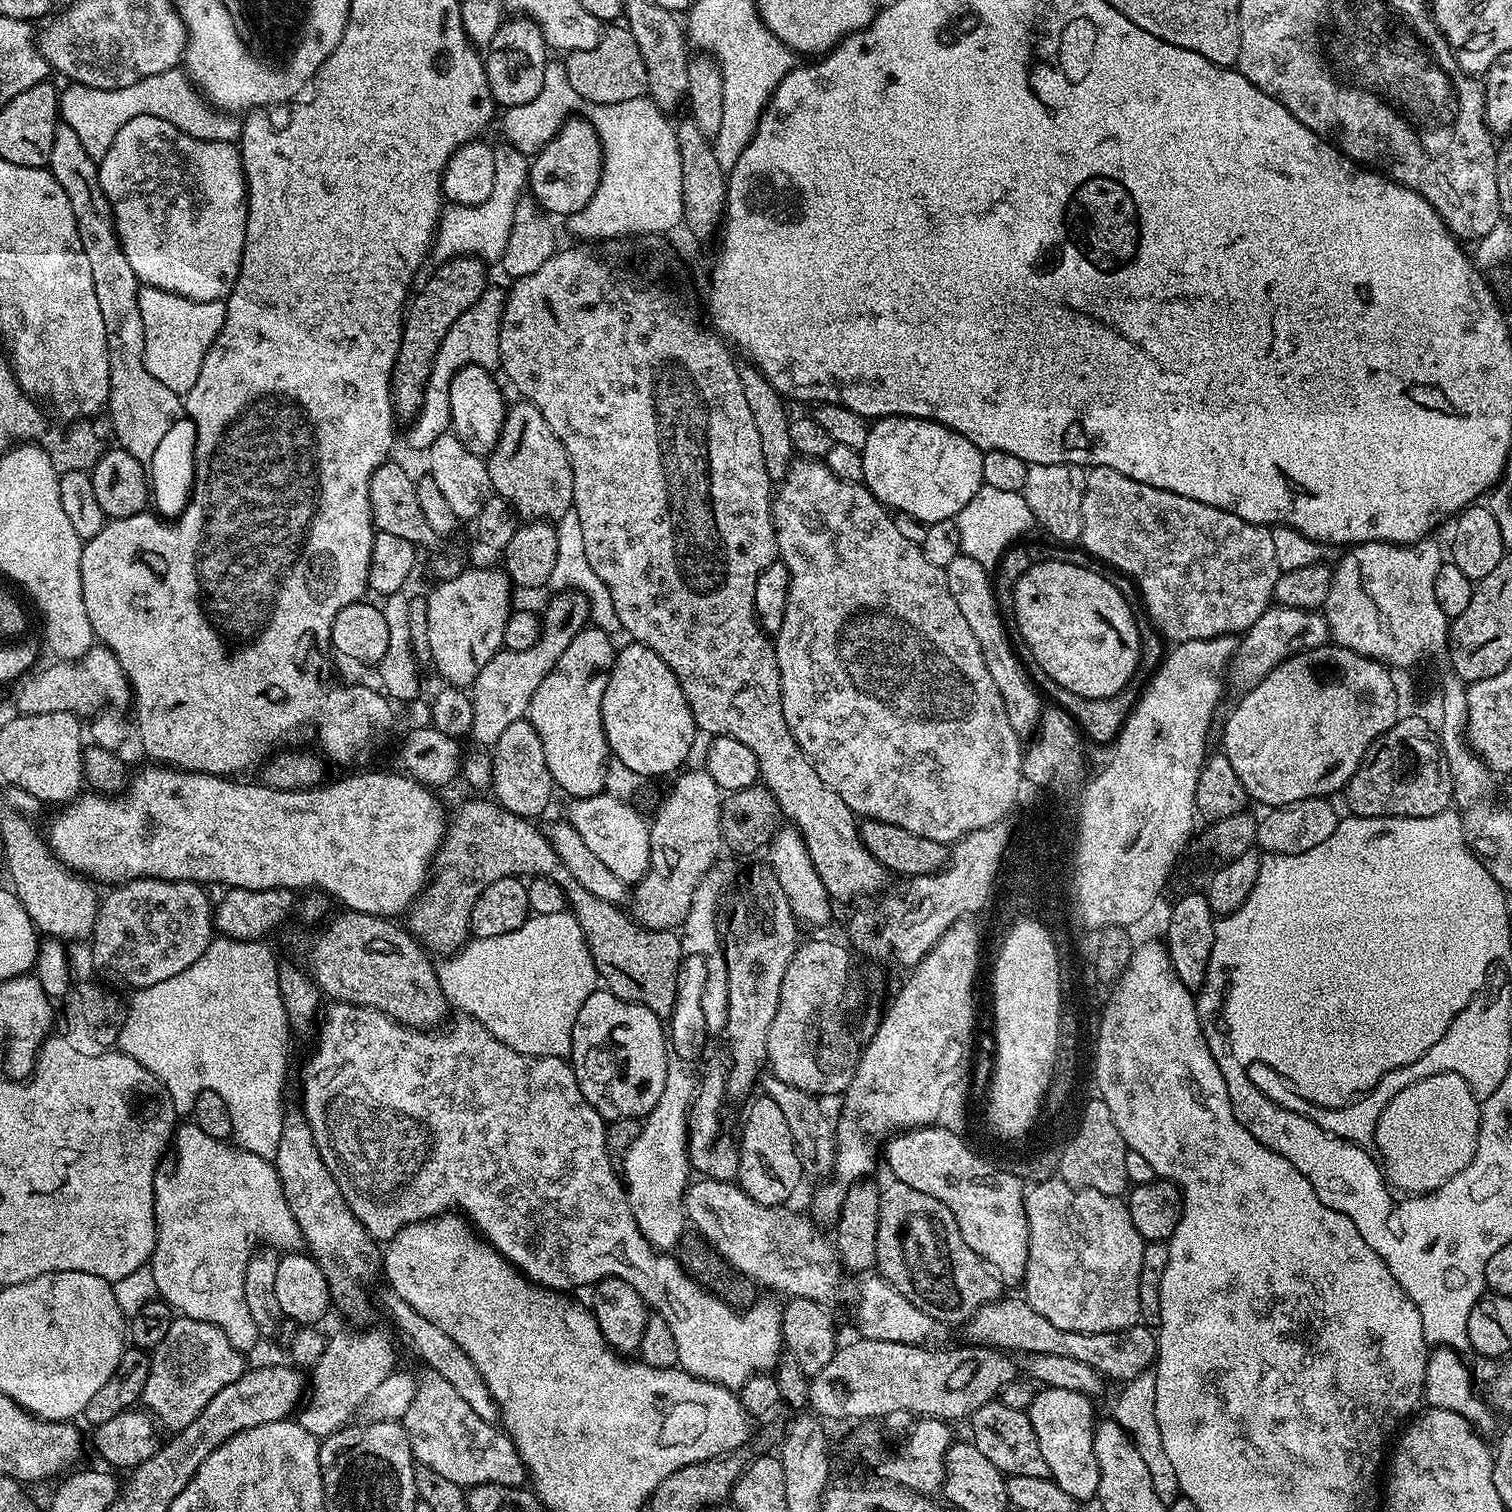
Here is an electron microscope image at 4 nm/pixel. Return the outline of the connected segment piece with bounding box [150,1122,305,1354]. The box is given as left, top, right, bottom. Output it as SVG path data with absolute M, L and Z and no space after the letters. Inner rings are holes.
M195 1122L181 1123L170 1145L170 1158L156 1170L154 1210L156 1211L156 1245L150 1267L159 1299L181 1316L218 1326L230 1338L230 1346L245 1354L262 1340L254 1317L246 1310L246 1262L250 1262L258 1242L277 1250L300 1250L305 1247L302 1230L290 1214L282 1182L273 1161L258 1158L228 1140L210 1138L198 1130Z

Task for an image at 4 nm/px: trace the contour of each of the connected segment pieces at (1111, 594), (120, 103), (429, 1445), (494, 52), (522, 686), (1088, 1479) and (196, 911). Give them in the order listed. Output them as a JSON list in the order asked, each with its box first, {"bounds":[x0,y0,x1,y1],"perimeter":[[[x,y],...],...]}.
[{"bounds":[1013,558,1140,698],"perimeter":[[[1063,558],[1057,560],[1040,560],[1032,562],[1024,574],[1018,577],[1016,585],[1013,586],[1013,614],[1015,616],[1015,631],[1020,631],[1019,639],[1030,648],[1034,659],[1038,665],[1054,680],[1060,687],[1073,691],[1074,694],[1081,695],[1082,698],[1110,698],[1118,694],[1124,688],[1133,683],[1132,675],[1137,674],[1140,668],[1140,629],[1135,625],[1134,616],[1130,612],[1130,607],[1122,598],[1122,594],[1115,589],[1110,580],[1102,574],[1096,574],[1093,570],[1084,569],[1082,566],[1072,565]]]},{"bounds":[58,67,241,162],"perimeter":[[[179,67],[142,78],[134,82],[134,86],[118,90],[98,90],[75,82],[63,86],[65,88],[58,96],[59,119],[68,124],[74,134],[78,134],[82,150],[86,150],[86,154],[90,154],[90,158],[97,162],[104,157],[106,150],[110,150],[110,142],[118,138],[118,130],[122,130],[130,118],[138,118],[142,114],[162,118],[199,140],[221,140],[230,144],[240,138],[241,121],[235,115],[213,110],[200,89],[193,84],[192,77]]]},{"bounds":[402,1370,526,1490],"perimeter":[[[431,1370],[419,1373],[416,1393],[402,1423],[413,1457],[465,1490],[475,1484],[501,1484],[514,1488],[525,1483],[526,1469],[512,1439],[496,1424],[478,1418],[442,1374]]]},{"bounds":[483,16,550,108],"perimeter":[[[527,16],[505,19],[483,53],[486,78],[497,105],[513,108],[538,98],[538,90],[542,90],[542,78],[546,78],[546,66],[550,62],[548,55],[548,43],[534,21]]]},{"bounds":[470,590,591,745],"perimeter":[[[569,590],[555,593],[551,598],[553,600],[549,602],[548,609],[542,612],[540,636],[528,650],[498,651],[489,658],[486,666],[482,666],[482,670],[478,670],[470,686],[474,706],[474,722],[470,736],[480,743],[477,745],[496,744],[512,723],[527,717],[534,690],[542,686],[542,678],[546,678],[550,670],[554,670],[566,646],[570,646],[570,642],[574,642],[577,634],[589,623],[591,600],[587,596]]]},{"bounds":[1027,1387,1098,1502],"perimeter":[[[1041,1387],[1037,1391],[1034,1402],[1028,1407],[1027,1414],[1030,1418],[1030,1426],[1034,1426],[1034,1434],[1038,1434],[1038,1446],[1042,1449],[1042,1458],[1046,1458],[1048,1476],[1066,1494],[1078,1502],[1084,1500],[1095,1501],[1098,1490],[1098,1458],[1094,1458],[1094,1419],[1092,1420],[1093,1401],[1074,1390],[1062,1388]]]},{"bounds":[90,877,216,990],"perimeter":[[[148,877],[146,879],[128,880],[122,885],[115,885],[109,892],[111,893],[106,898],[103,897],[101,899],[100,908],[96,913],[95,930],[90,937],[90,945],[92,944],[92,964],[106,979],[122,984],[128,987],[128,990],[154,986],[157,982],[172,978],[174,974],[180,974],[182,970],[186,970],[187,966],[196,962],[205,953],[205,950],[209,948],[209,944],[214,939],[216,932],[214,906],[205,893],[207,891],[199,884],[195,884],[192,881],[175,881]]]}]

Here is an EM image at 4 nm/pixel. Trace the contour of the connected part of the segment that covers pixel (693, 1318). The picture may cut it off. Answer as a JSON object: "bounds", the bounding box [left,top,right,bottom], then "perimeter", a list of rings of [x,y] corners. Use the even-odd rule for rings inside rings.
{"bounds":[300,1002,784,1390],"perimeter":[[[332,1002],[323,1009],[322,1023],[319,1025],[320,1037],[316,1040],[316,1049],[313,1050],[312,1057],[304,1064],[304,1077],[300,1080],[300,1096],[304,1099],[302,1111],[314,1134],[314,1142],[318,1146],[318,1154],[322,1154],[326,1170],[330,1170],[334,1182],[338,1182],[338,1190],[342,1190],[346,1206],[350,1206],[354,1218],[362,1222],[372,1239],[387,1242],[393,1240],[398,1230],[406,1226],[416,1224],[420,1220],[431,1220],[432,1217],[452,1209],[459,1210],[470,1221],[473,1229],[504,1259],[509,1260],[521,1276],[528,1277],[533,1284],[538,1284],[541,1288],[551,1288],[554,1292],[568,1294],[573,1291],[571,1288],[587,1289],[595,1285],[597,1280],[604,1280],[608,1276],[620,1275],[623,1280],[630,1282],[630,1286],[638,1290],[649,1309],[655,1310],[669,1324],[678,1348],[677,1365],[690,1375],[721,1384],[723,1388],[739,1390],[752,1376],[771,1373],[779,1365],[784,1348],[781,1305],[760,1298],[743,1311],[731,1308],[727,1302],[702,1287],[693,1276],[688,1276],[675,1255],[657,1250],[643,1236],[634,1214],[631,1213],[625,1183],[618,1175],[617,1169],[616,1172],[612,1169],[614,1160],[606,1150],[606,1122],[598,1114],[598,1110],[594,1110],[594,1106],[586,1102],[571,1063],[558,1056],[518,1054],[518,1050],[510,1050],[506,1042],[498,1042],[498,1038],[494,1038],[494,1034],[490,1034],[486,1026],[479,1024],[473,1016],[460,1014],[455,1018],[457,1020],[445,1032],[440,1032],[441,1030],[408,1028],[396,1020],[391,1020],[384,1012],[363,1008],[357,1004]]]}

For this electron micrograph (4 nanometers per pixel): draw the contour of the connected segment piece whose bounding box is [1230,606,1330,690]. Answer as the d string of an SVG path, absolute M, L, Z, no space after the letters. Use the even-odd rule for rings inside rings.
M1269 606L1243 633L1242 639L1237 643L1236 654L1232 657L1230 665L1230 684L1239 690L1247 690L1258 686L1270 670L1274 670L1282 661L1295 656L1297 652L1309 652L1315 648L1322 648L1329 643L1328 623L1323 611L1310 608L1282 608Z

